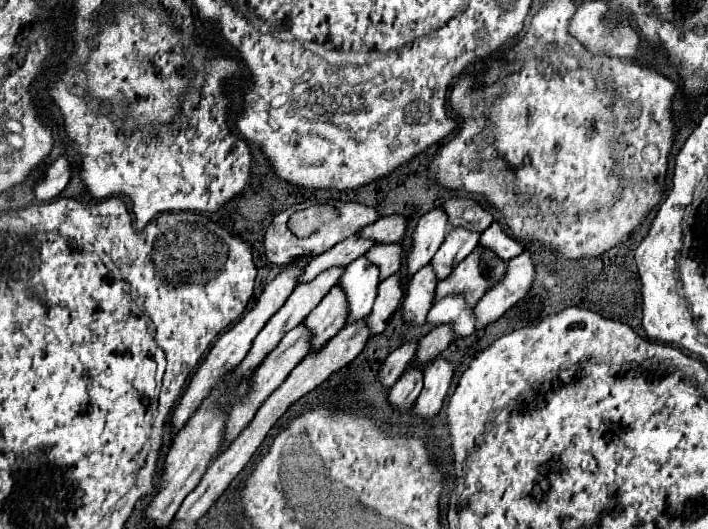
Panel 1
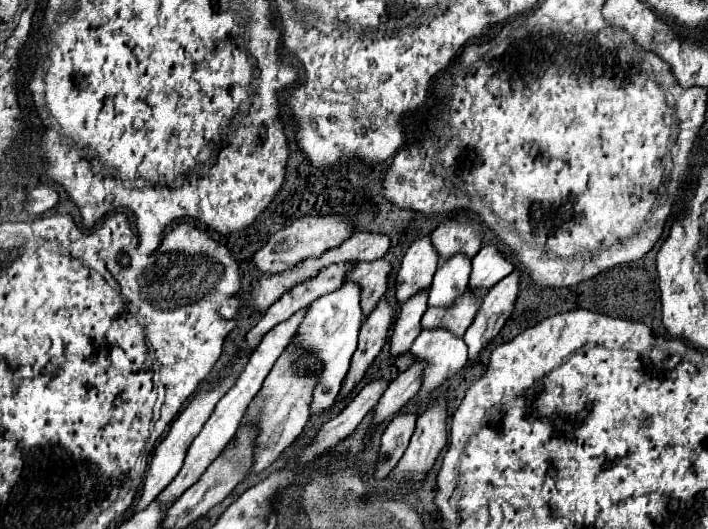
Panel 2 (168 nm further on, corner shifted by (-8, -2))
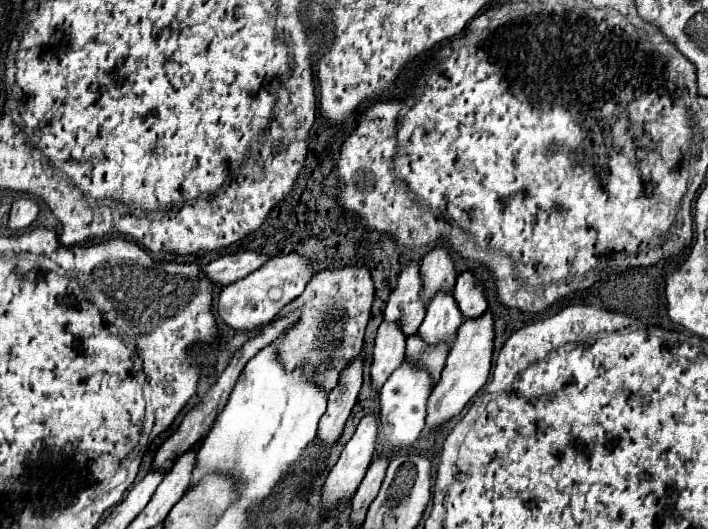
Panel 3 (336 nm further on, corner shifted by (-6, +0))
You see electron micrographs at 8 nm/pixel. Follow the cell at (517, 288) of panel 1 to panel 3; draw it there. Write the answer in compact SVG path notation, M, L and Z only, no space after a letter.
M488 309L480 317L466 319L460 325L458 337L450 349L442 377L440 377L438 385L434 387L432 397L428 399L428 417L426 417L426 427L422 431L422 437L428 437L442 423L446 423L454 415L458 415L464 409L464 405L478 393L478 389L484 387L484 383L488 381L488 375L490 375L492 349L494 349L494 313Z

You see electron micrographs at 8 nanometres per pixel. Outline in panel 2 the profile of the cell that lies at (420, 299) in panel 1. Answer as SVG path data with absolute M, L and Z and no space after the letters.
M420 291L418 295L410 297L406 303L402 303L394 325L392 325L392 337L390 337L390 355L398 357L406 353L414 339L420 335L420 319L426 311L426 301L428 301L428 291Z

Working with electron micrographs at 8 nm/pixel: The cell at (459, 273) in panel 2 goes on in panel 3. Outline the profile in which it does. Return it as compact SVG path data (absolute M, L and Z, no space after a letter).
M438 291L426 307L426 317L420 325L420 335L426 343L452 343L456 339L456 329L464 323L452 291Z

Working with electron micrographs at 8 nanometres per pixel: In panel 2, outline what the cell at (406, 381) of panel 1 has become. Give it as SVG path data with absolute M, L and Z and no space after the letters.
M414 413L396 415L388 423L388 427L382 435L382 445L380 445L380 455L378 455L374 479L378 479L378 481L386 479L388 473L396 467L396 463L404 455L404 451L408 447L408 441L414 433L414 425L416 425L416 415Z

